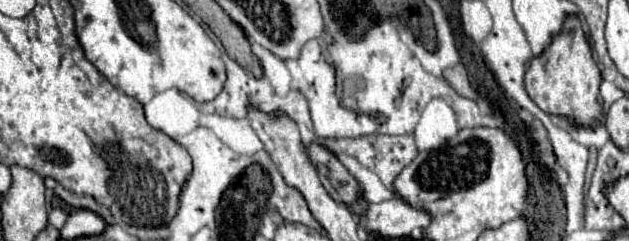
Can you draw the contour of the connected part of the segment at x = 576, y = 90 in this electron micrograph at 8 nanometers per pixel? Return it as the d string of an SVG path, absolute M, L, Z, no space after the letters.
M568 16L562 30L552 38L548 48L528 62L526 70L526 92L534 102L548 114L566 114L582 126L590 126L602 118L604 102L600 96L600 70L592 58L588 36L578 16Z

